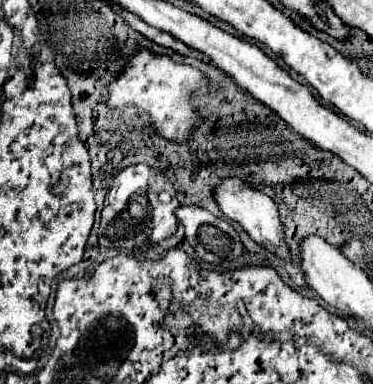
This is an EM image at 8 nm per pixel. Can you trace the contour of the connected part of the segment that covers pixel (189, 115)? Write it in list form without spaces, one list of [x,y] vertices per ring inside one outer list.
[[[139,51],[131,59],[129,67],[113,83],[109,83],[107,105],[111,109],[135,105],[151,115],[155,131],[159,135],[163,135],[169,141],[185,143],[197,127],[197,115],[191,107],[191,95],[197,91],[205,91],[207,87],[209,81],[205,81],[201,71],[191,69],[189,65],[177,65],[169,57],[151,55],[151,51]]]

